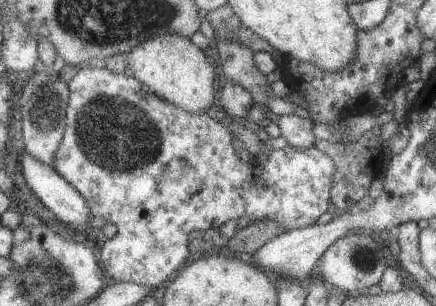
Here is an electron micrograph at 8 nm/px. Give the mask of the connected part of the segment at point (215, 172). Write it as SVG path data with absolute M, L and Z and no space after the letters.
M84 65L68 83L71 94L66 118L66 133L60 147L57 149L53 166L85 197L93 215L100 216L117 226L116 235L105 242L100 252L102 265L106 268L106 276L112 282L137 283L138 285L158 288L161 282L171 280L182 270L181 266L185 264L185 236L190 236L193 231L221 228L231 218L237 221L238 218L244 216L249 219L249 223L272 218L277 219L287 230L291 230L315 226L325 212L334 211L331 193L336 164L328 154L319 150L316 145L308 149L298 149L289 144L282 149L271 152L265 164L257 164L253 160L245 164L239 158L237 150L233 148L235 134L233 134L231 128L234 120L221 106L212 106L205 112L190 113L188 110L175 106L172 102L158 95L144 82L137 80L137 77L116 73L106 67L97 68Z

